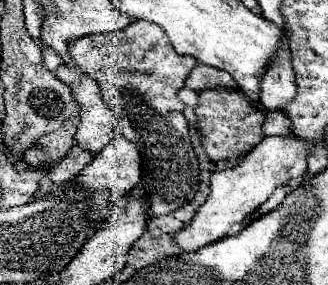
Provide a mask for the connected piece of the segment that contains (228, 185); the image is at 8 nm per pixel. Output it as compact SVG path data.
M266 136L260 146L254 146L248 156L240 158L234 168L224 168L210 178L210 196L198 208L194 218L178 230L172 238L184 252L196 252L206 244L212 244L224 236L230 236L232 228L240 228L252 212L256 212L274 188L288 184L290 178L300 178L306 174L306 156L312 150L310 142L302 142L292 136Z

